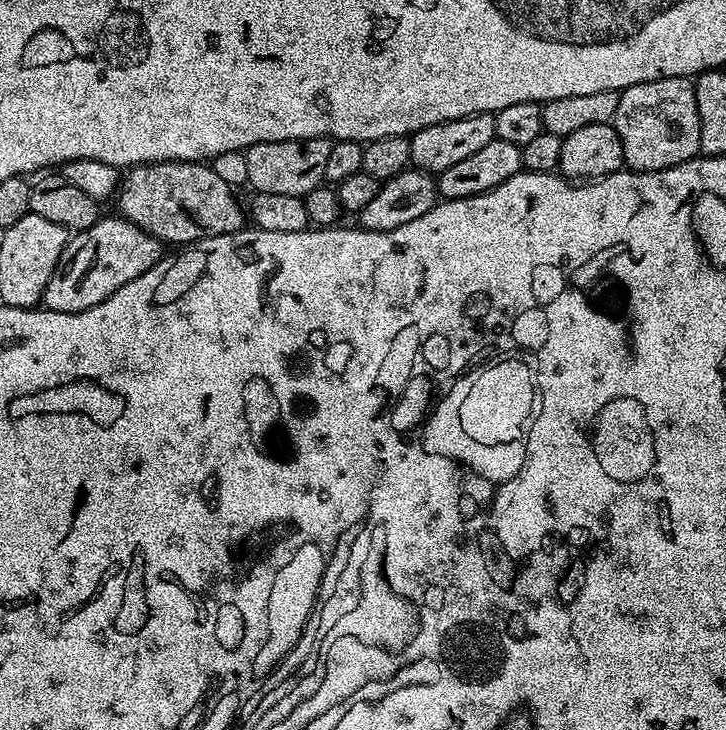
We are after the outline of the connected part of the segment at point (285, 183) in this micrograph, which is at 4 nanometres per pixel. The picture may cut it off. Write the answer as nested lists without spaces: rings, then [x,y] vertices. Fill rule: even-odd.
[[[319,136],[309,140],[262,142],[244,152],[246,158],[247,187],[253,193],[290,194],[303,198],[310,190],[325,183],[326,162],[329,160],[333,141]]]

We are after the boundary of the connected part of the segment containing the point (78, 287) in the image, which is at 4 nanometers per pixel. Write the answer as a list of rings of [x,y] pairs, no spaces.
[[[119,214],[107,216],[69,239],[68,245],[62,250],[62,258],[58,258],[58,266],[54,266],[54,274],[50,274],[50,282],[46,282],[43,307],[51,312],[81,312],[90,306],[98,306],[98,302],[110,298],[114,290],[126,286],[126,282],[134,282],[138,274],[146,274],[146,270],[150,270],[150,266],[154,266],[165,255],[165,245],[158,238],[134,226],[134,222],[125,220]]]

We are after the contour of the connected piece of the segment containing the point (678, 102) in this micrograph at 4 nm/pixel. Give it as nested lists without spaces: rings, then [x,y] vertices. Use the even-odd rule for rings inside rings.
[[[687,76],[658,78],[623,89],[611,125],[622,138],[624,163],[634,172],[666,170],[701,155],[696,86]]]

